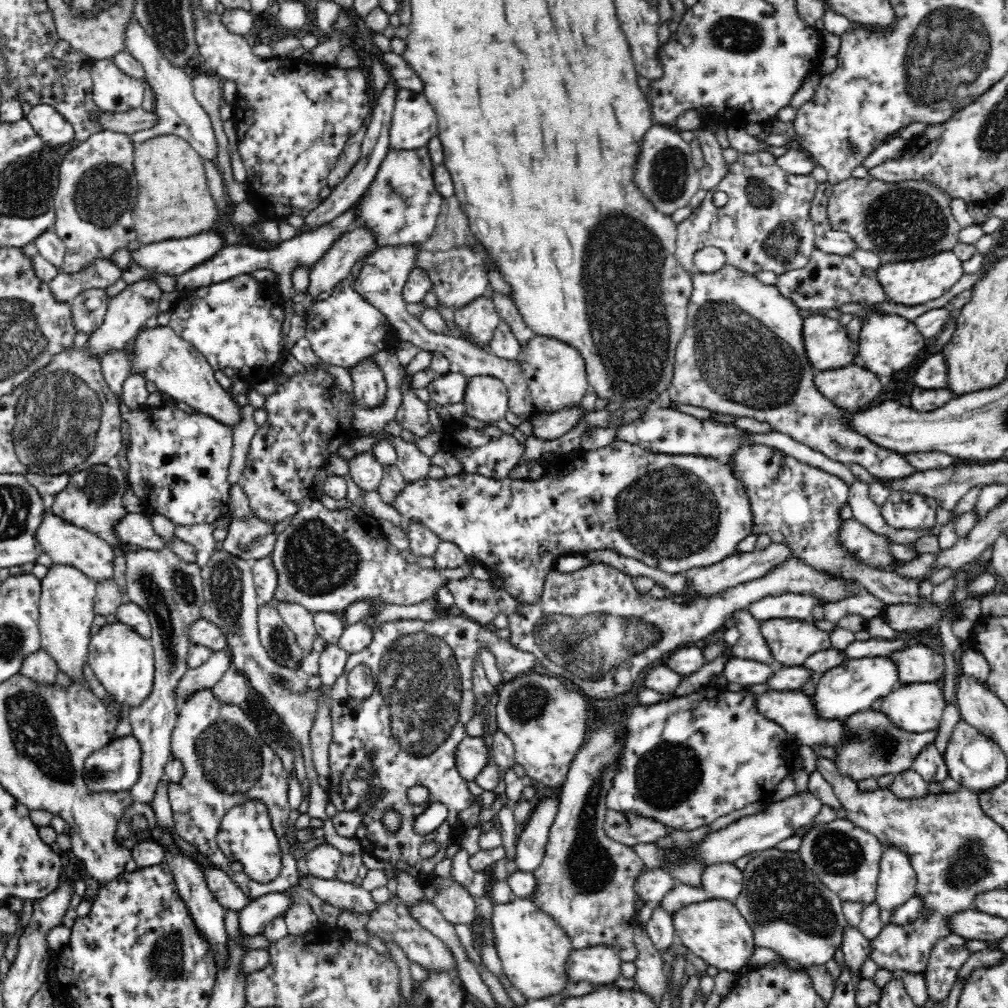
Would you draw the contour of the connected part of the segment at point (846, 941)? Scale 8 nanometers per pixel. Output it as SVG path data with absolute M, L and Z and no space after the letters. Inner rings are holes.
M846 924L840 947L843 950L848 971L854 978L860 979L862 964L870 959L871 940L858 929Z

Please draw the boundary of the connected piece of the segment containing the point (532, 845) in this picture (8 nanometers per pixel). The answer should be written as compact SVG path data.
M556 796L540 800L525 822L516 844L515 864L520 872L534 872L542 864L559 801Z

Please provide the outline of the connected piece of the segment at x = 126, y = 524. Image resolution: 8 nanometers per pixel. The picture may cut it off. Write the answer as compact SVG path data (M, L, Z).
M144 512L129 513L116 526L116 535L124 548L137 545L142 549L160 551L166 547L166 542L154 532L154 528Z

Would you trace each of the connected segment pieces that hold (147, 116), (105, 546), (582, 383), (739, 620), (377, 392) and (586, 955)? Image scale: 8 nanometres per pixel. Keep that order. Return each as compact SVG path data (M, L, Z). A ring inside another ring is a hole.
M140 107L126 112L106 112L103 115L98 115L95 120L101 128L132 136L135 132L154 126L157 116L152 110L146 111Z
M47 508L46 516L42 518L42 524L36 532L36 541L40 544L42 552L52 559L53 564L72 566L95 583L114 580L113 561L118 553L117 549L96 534L65 522L60 516L55 516L51 508Z
M535 335L523 345L526 352L522 365L522 375L530 389L529 400L535 412L559 411L564 407L578 405L589 390L586 363L576 347L548 336Z
M745 611L733 612L727 621L734 624L741 637L734 645L735 649L732 650L731 656L775 665L767 640L761 634L759 621Z
M374 357L366 358L347 369L352 377L357 403L368 410L378 408L386 400L387 382L384 373L377 367Z
M596 945L574 949L566 962L567 978L575 985L588 981L593 986L609 985L622 975L620 949Z

